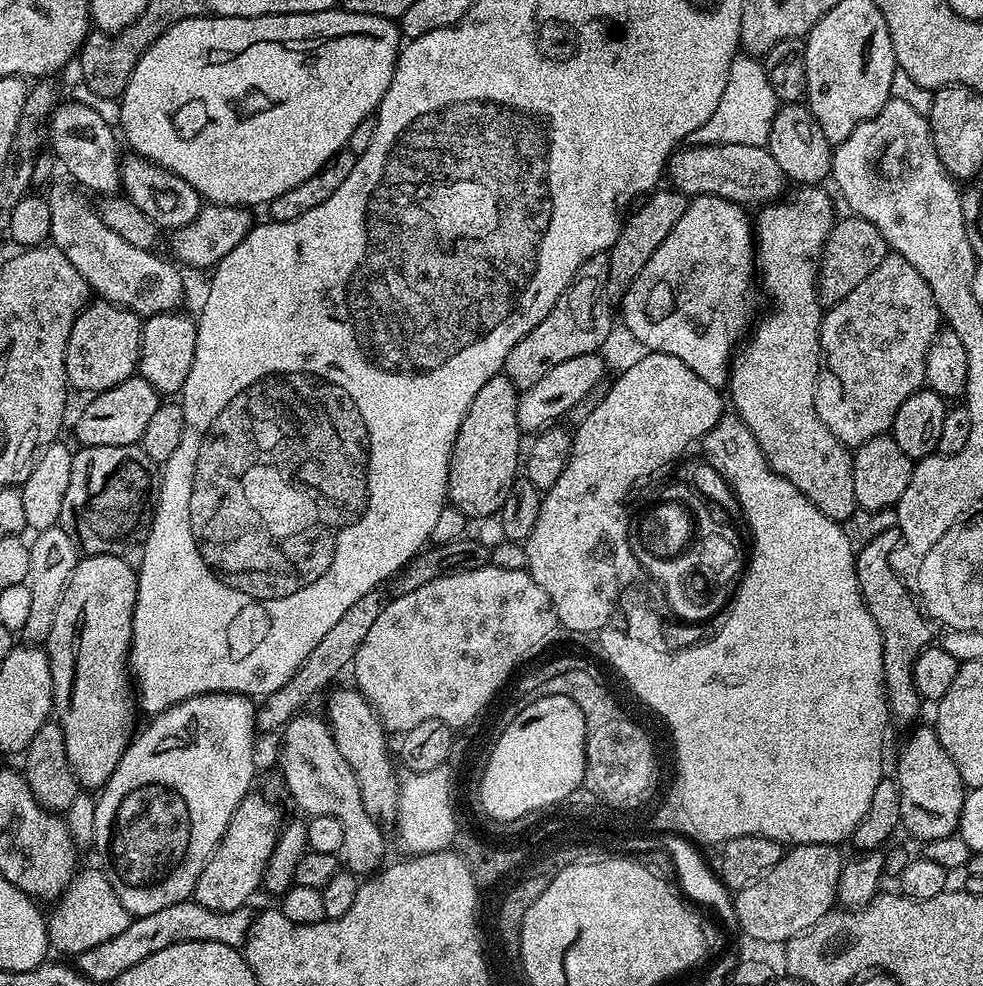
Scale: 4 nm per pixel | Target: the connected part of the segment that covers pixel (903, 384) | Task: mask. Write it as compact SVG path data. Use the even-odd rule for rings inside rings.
M889 254L886 258L882 258L880 265L855 290L850 290L850 294L846 294L846 298L842 298L842 302L831 305L823 313L820 321L820 377L816 383L816 409L818 418L826 426L826 430L830 430L830 434L834 434L834 438L841 440L845 448L855 450L860 445L870 442L870 438L885 435L891 429L894 414L898 414L902 402L906 402L906 398L910 398L910 394L925 387L926 352L930 350L941 327L942 317L934 302L934 294L930 294L930 286L926 286L926 278L922 278L922 274L918 274L918 270L914 270L914 266L910 266L910 262L906 262L906 258L895 254Z

